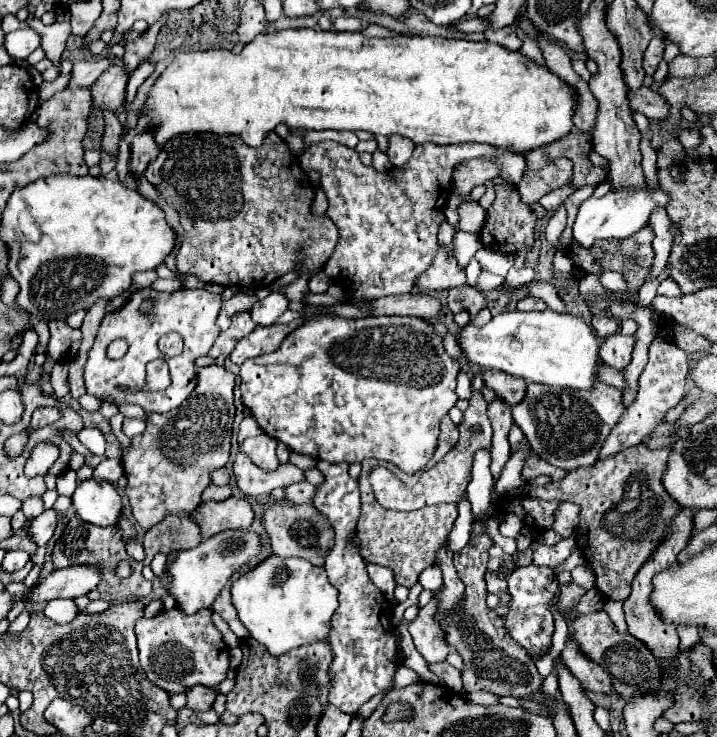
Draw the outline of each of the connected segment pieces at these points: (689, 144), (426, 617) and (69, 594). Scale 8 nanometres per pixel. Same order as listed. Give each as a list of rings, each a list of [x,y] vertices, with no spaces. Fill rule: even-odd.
[[[691,126],[691,128],[683,128],[683,130],[679,132],[677,138],[679,138],[679,142],[681,142],[683,148],[695,148],[695,146],[701,142],[699,130],[697,130],[695,126]]]
[[[433,594],[431,602],[419,608],[417,620],[409,626],[409,634],[413,636],[415,648],[427,662],[443,662],[449,654],[449,646],[445,642],[445,634],[439,628],[433,612],[437,612],[437,594]],[[443,640],[443,642],[439,642]],[[445,644],[445,646],[441,646]]]
[[[77,564],[65,570],[55,570],[29,590],[29,600],[53,600],[53,598],[77,598],[89,594],[101,584],[99,564]]]

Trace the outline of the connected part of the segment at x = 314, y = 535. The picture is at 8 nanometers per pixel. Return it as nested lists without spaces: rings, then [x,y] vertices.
[[[289,502],[273,504],[265,510],[263,520],[265,520],[265,530],[271,538],[273,552],[277,556],[283,556],[283,558],[299,556],[317,566],[325,564],[325,552],[333,548],[333,526],[311,504],[301,504],[301,506],[289,504]]]

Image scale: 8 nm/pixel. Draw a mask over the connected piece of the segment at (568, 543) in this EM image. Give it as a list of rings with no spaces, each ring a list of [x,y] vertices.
[[[565,538],[561,540],[557,546],[549,548],[549,546],[539,546],[533,552],[533,564],[535,566],[547,566],[551,570],[557,570],[571,554],[571,550],[575,548],[575,540],[573,538]]]

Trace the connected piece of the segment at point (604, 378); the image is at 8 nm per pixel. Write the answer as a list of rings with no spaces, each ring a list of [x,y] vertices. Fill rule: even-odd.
[[[605,365],[599,370],[599,380],[622,390],[624,390],[626,384],[622,372]]]

